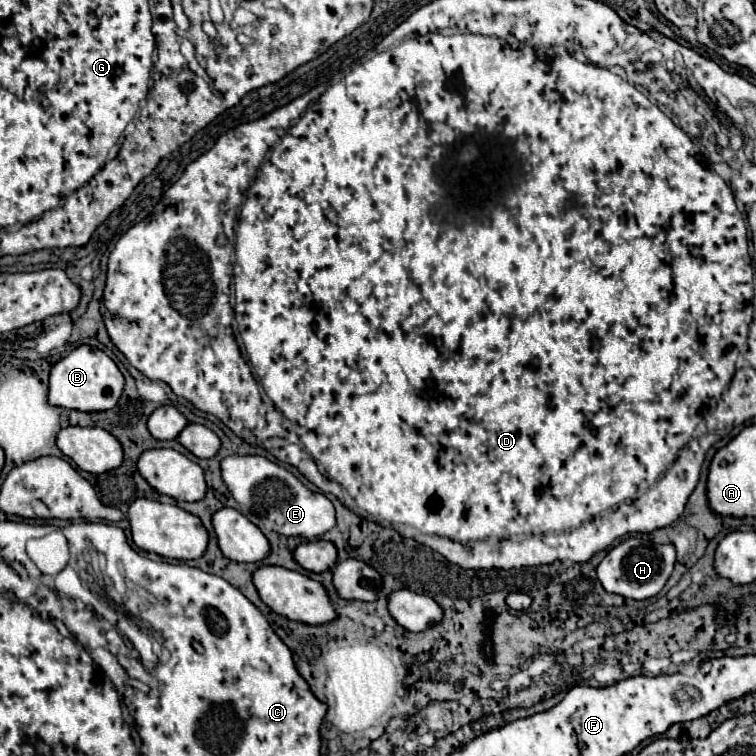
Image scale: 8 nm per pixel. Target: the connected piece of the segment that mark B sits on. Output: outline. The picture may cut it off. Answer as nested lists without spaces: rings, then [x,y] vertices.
[[[79,346],[51,368],[49,402],[53,406],[81,410],[81,412],[105,412],[117,404],[123,386],[125,386],[123,374],[103,350]]]

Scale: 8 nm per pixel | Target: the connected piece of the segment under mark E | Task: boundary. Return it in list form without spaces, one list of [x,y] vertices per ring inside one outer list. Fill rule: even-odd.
[[[229,456],[221,464],[221,474],[231,496],[245,508],[253,506],[257,516],[269,514],[271,530],[283,536],[301,536],[311,540],[329,532],[337,524],[335,506],[325,494],[311,492],[287,468],[273,464],[263,456]]]

